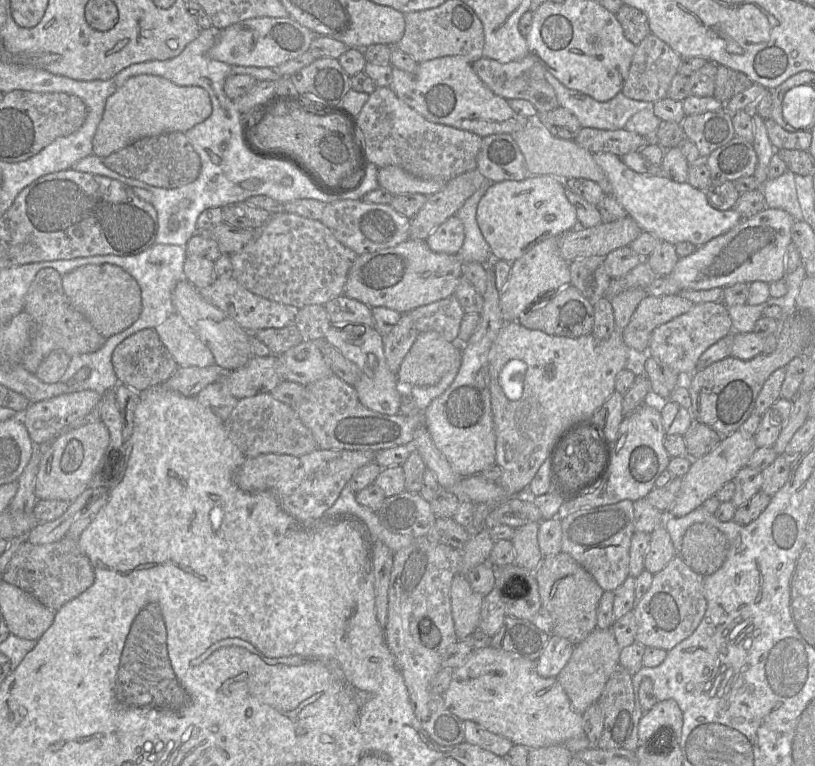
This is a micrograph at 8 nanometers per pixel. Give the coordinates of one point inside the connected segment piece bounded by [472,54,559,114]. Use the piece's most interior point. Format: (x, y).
(524, 79)

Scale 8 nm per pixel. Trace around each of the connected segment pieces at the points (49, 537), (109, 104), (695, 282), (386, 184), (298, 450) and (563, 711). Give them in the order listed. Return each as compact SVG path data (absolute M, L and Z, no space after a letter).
M86 488L73 502L70 502L64 514L50 522L38 523L26 536L26 540L35 545L56 542L67 535L69 528L81 511L94 499L96 494Z
M148 74L129 78L106 101L103 117L92 140L93 153L101 159L145 137L183 132L205 121L212 113L208 92L199 86L178 86Z
M766 207L756 215L742 219L727 233L697 247L689 256L680 258L668 277L681 290L693 291L725 288L738 283L778 281L786 275L785 253L792 243L794 223L786 211Z
M397 166L379 168L377 174L379 187L394 195L420 193L430 196L442 190L444 181L424 180L415 177Z
M270 392L238 400L236 406L224 421L224 426L230 440L247 458L270 453L301 456L319 448L312 431L304 425L296 410L290 405L275 399Z
M492 646L474 649L464 664L454 669L451 683L442 697L447 709L462 721L476 722L488 731L509 739L513 744L522 745L528 749L563 745L570 739L586 735L582 715L573 709L556 677L543 678L537 673L537 661L497 650Z

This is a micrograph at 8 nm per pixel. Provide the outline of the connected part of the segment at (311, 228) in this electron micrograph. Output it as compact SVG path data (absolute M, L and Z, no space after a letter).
M280 209L242 250L230 255L233 277L250 292L295 307L326 304L344 293L348 272L358 254L341 244L319 220Z

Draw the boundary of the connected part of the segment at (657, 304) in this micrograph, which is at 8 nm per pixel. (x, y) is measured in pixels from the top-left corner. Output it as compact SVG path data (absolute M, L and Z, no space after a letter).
M647 295L640 301L621 332L623 342L640 361L647 354L653 330L685 314L693 305L691 301L678 295Z

